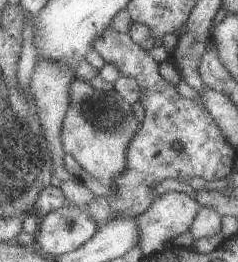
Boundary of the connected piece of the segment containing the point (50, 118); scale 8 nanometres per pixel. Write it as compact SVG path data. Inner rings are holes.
M38 58L38 61L34 64L33 70L31 71L28 89L37 109L38 121L42 135L44 136L44 141L49 146L51 175L57 177L60 182L72 178L64 168L64 163L62 162L64 153L59 138L63 115L68 109L69 83L72 79L75 79L74 74L70 74L65 68L60 68L57 64L51 64L46 60L40 60Z

